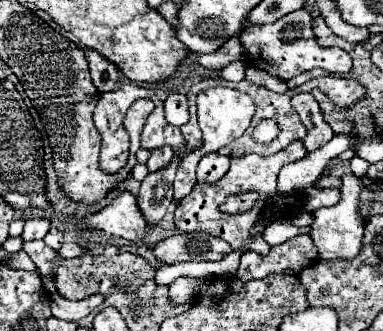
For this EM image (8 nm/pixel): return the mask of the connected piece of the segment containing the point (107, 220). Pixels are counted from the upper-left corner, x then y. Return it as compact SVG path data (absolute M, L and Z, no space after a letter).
M127 190L119 192L113 198L113 202L105 206L103 210L81 218L79 224L91 230L101 230L113 236L121 236L131 242L141 240L147 232L147 224L143 220L143 214L137 208L137 200Z

